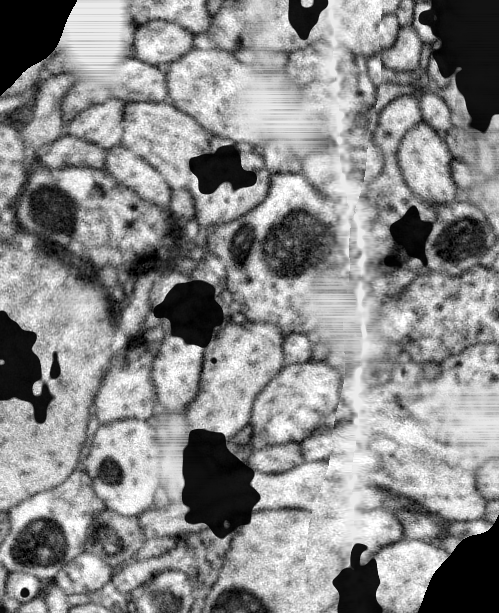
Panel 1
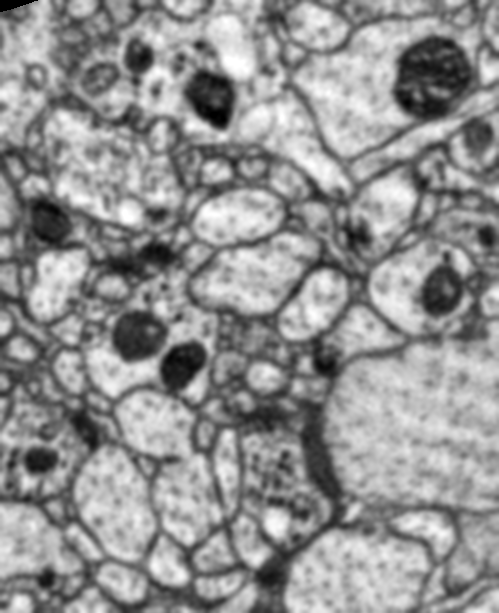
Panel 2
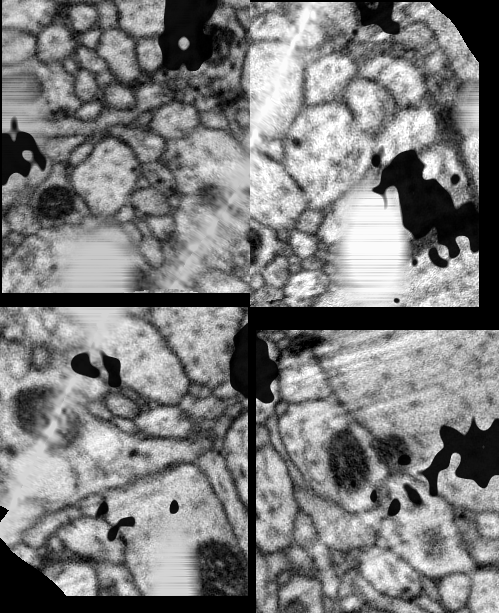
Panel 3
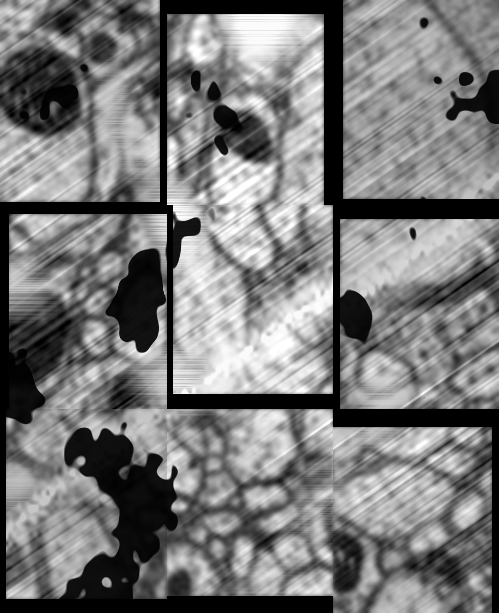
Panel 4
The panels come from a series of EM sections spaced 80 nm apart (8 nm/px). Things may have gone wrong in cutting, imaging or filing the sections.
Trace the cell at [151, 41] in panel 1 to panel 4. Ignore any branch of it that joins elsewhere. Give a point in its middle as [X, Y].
[466, 514]

